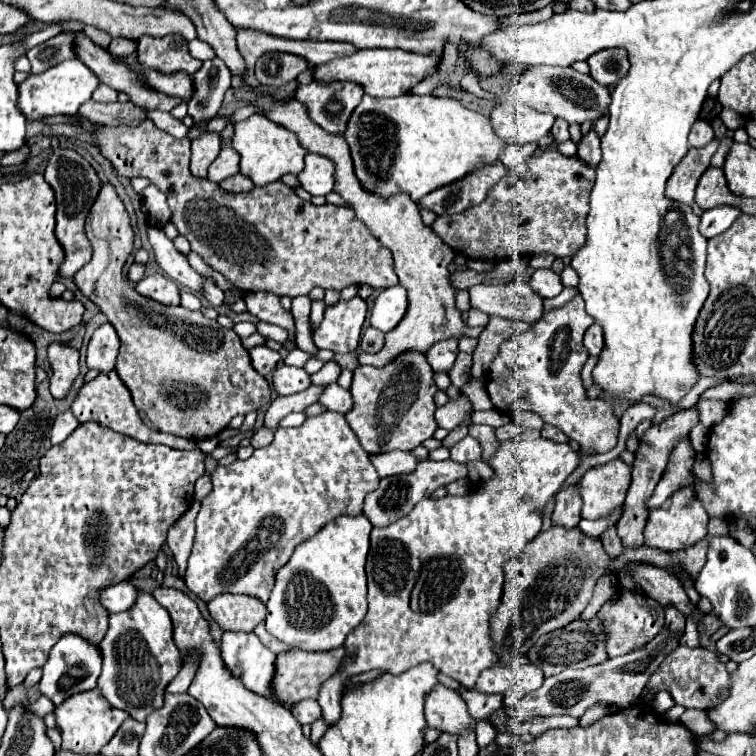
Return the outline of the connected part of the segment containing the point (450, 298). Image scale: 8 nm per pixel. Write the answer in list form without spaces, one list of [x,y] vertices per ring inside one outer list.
[[[242,85],[240,89],[234,89],[234,97],[238,101],[246,101],[254,107],[260,109],[262,115],[268,119],[284,125],[290,131],[296,131],[298,141],[302,147],[310,153],[318,153],[322,157],[328,157],[336,165],[336,183],[334,191],[354,209],[356,217],[366,223],[366,227],[384,243],[394,253],[394,269],[400,279],[400,285],[408,291],[408,311],[402,317],[402,321],[386,333],[386,343],[384,349],[376,355],[370,353],[358,353],[358,363],[364,365],[374,365],[374,367],[384,367],[384,363],[392,361],[398,353],[406,349],[418,349],[418,351],[428,351],[434,343],[442,339],[462,339],[462,337],[478,338],[482,333],[482,327],[470,327],[462,311],[456,307],[456,287],[450,281],[450,271],[448,263],[454,257],[452,247],[448,247],[420,217],[418,205],[408,197],[408,193],[394,193],[390,197],[376,195],[372,191],[366,191],[356,177],[354,163],[350,157],[350,147],[344,139],[342,133],[328,133],[320,125],[312,123],[308,109],[304,103],[298,99],[278,99],[272,93],[258,93],[250,85]]]

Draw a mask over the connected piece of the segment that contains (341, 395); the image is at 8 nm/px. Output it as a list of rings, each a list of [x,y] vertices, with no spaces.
[[[332,383],[322,391],[320,403],[330,411],[346,413],[352,407],[352,397],[350,397],[348,389],[342,389],[338,383]]]

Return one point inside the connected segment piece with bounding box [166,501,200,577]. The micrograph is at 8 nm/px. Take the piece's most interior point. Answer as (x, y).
(180, 535)

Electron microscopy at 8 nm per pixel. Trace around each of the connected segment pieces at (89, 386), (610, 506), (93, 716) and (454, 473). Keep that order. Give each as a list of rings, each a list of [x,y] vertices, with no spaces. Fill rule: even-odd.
[[[100,373],[94,381],[82,385],[78,397],[74,399],[70,411],[74,413],[74,417],[80,421],[80,423],[88,423],[88,421],[94,421],[102,427],[108,427],[112,431],[118,431],[118,433],[124,433],[136,441],[142,441],[142,443],[164,443],[168,447],[174,447],[174,449],[182,449],[182,451],[198,451],[198,445],[192,441],[192,439],[184,439],[184,437],[176,437],[176,435],[168,435],[168,433],[160,433],[160,431],[152,431],[148,429],[136,407],[134,407],[134,401],[132,401],[132,395],[128,391],[128,387],[124,387],[124,381],[116,375],[116,373]]]
[[[622,457],[586,471],[580,481],[580,493],[584,499],[582,517],[600,519],[620,509],[630,487],[630,473],[632,467],[624,463]]]
[[[98,687],[72,695],[70,699],[66,699],[66,703],[56,707],[54,715],[56,715],[60,735],[62,735],[62,749],[72,751],[72,753],[84,753],[84,755],[100,753],[100,749],[114,737],[118,727],[126,719],[130,719],[126,711],[114,709],[112,705],[108,705],[108,701],[100,695]]]
[[[420,459],[416,471],[412,473],[404,473],[404,475],[394,475],[394,477],[384,477],[380,479],[378,489],[374,489],[372,493],[366,495],[364,499],[364,515],[370,519],[370,523],[374,527],[386,527],[394,521],[398,521],[400,517],[408,515],[412,511],[412,507],[416,503],[420,503],[422,499],[430,497],[434,493],[434,489],[448,485],[456,479],[466,477],[466,467],[448,459],[448,461],[432,461],[432,459]]]

